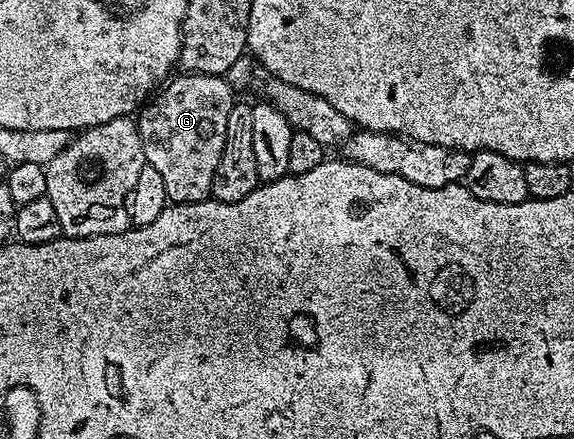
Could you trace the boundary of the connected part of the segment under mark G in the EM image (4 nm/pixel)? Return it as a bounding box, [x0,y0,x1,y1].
[136,72,236,205]

